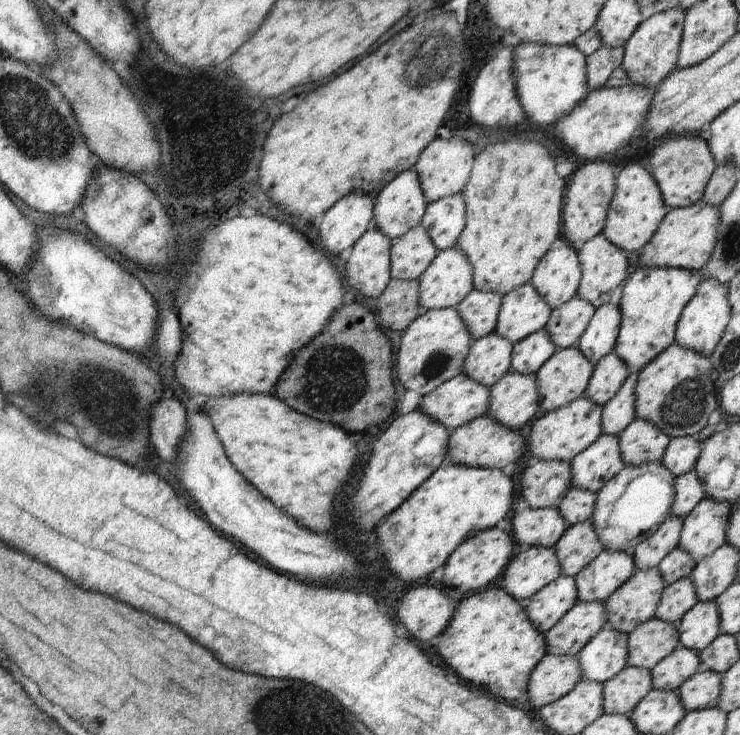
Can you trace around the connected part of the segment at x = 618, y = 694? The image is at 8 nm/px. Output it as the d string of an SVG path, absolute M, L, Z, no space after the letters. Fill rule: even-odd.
M624 667L615 677L603 683L604 714L625 715L653 688L651 672L636 667Z

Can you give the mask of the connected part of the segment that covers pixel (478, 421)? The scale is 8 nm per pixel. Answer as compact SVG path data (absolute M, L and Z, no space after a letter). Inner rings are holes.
M486 414L476 417L469 423L448 430L446 463L483 469L502 469L506 464L522 458L522 455L527 453L526 440L518 431L503 427Z

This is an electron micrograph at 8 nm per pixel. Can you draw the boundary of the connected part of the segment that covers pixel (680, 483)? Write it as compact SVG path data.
M694 471L675 478L675 499L671 506L672 517L685 517L706 496L702 483Z

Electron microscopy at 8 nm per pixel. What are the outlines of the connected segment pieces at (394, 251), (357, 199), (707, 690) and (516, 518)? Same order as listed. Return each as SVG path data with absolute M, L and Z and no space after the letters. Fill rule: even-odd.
M420 224L391 240L390 274L392 279L419 279L439 253L426 229Z
M354 193L341 198L324 213L318 228L321 248L328 256L345 254L373 225L374 197Z
M700 670L682 683L676 691L687 711L713 709L721 693L721 673Z
M552 507L512 512L510 519L514 538L531 547L553 548L568 528L559 510Z

